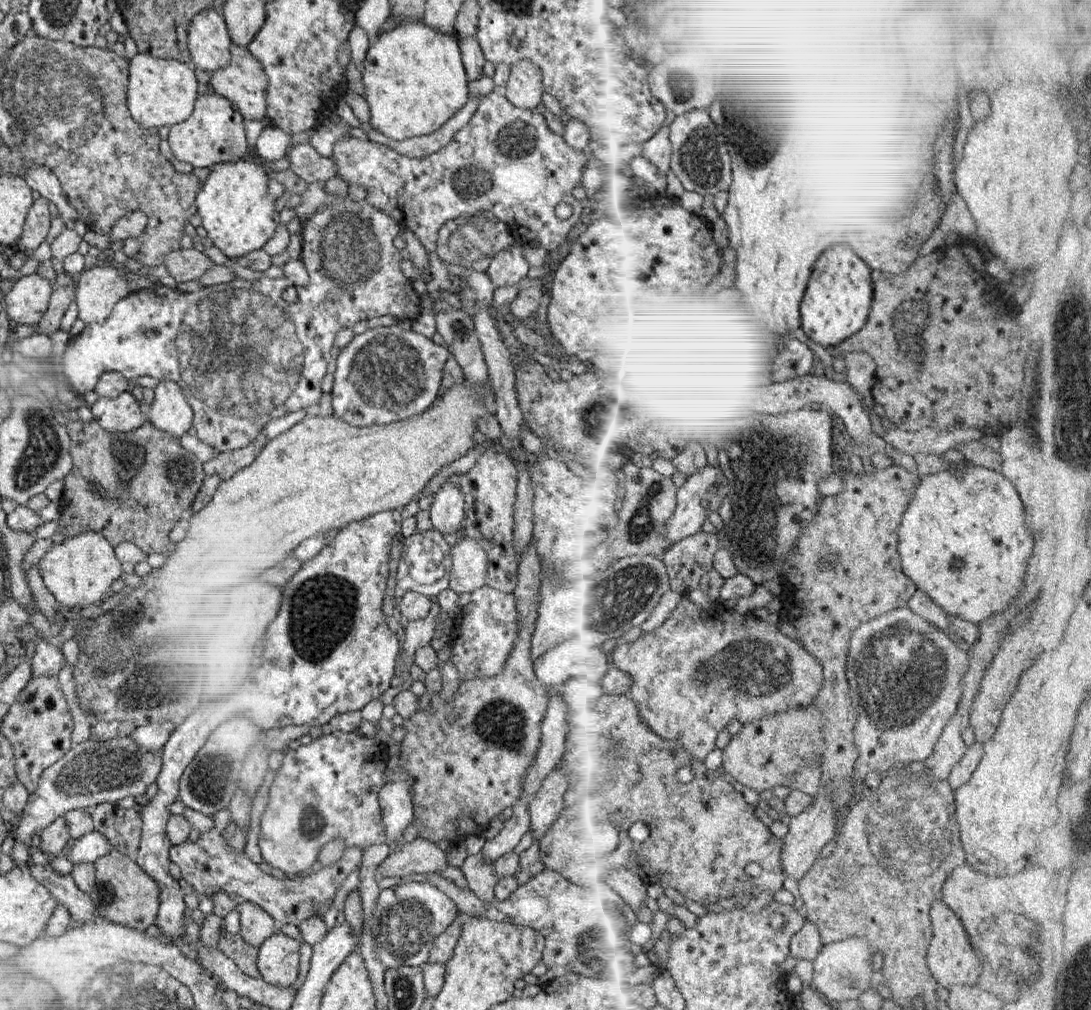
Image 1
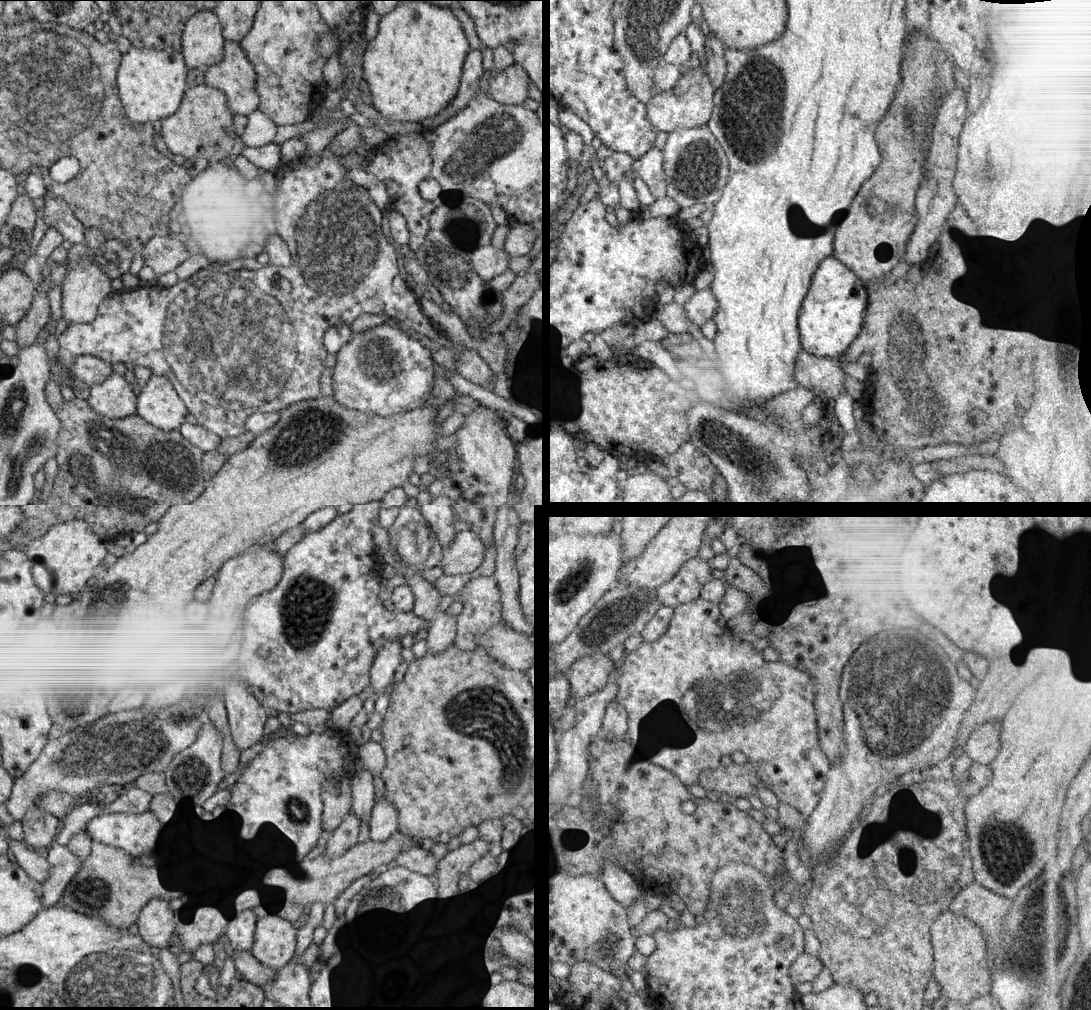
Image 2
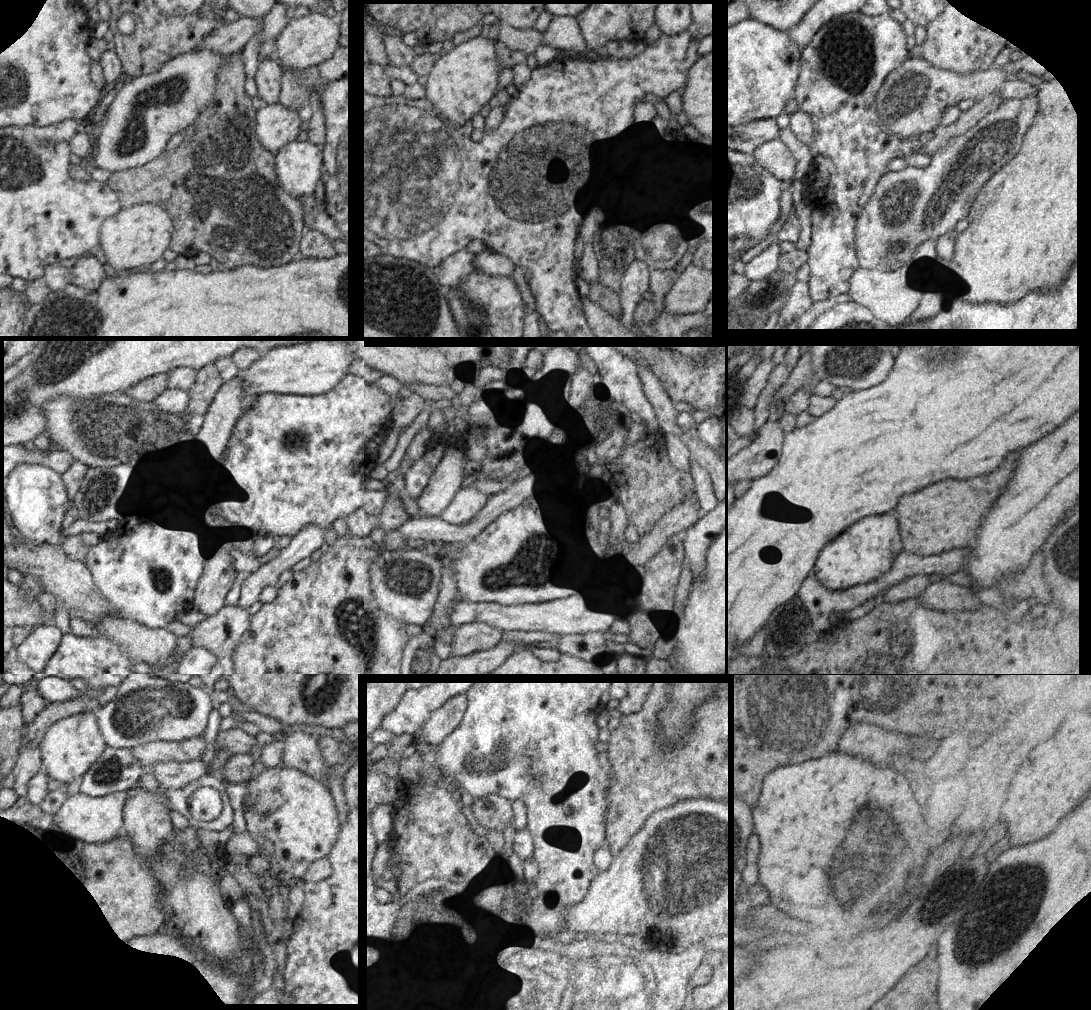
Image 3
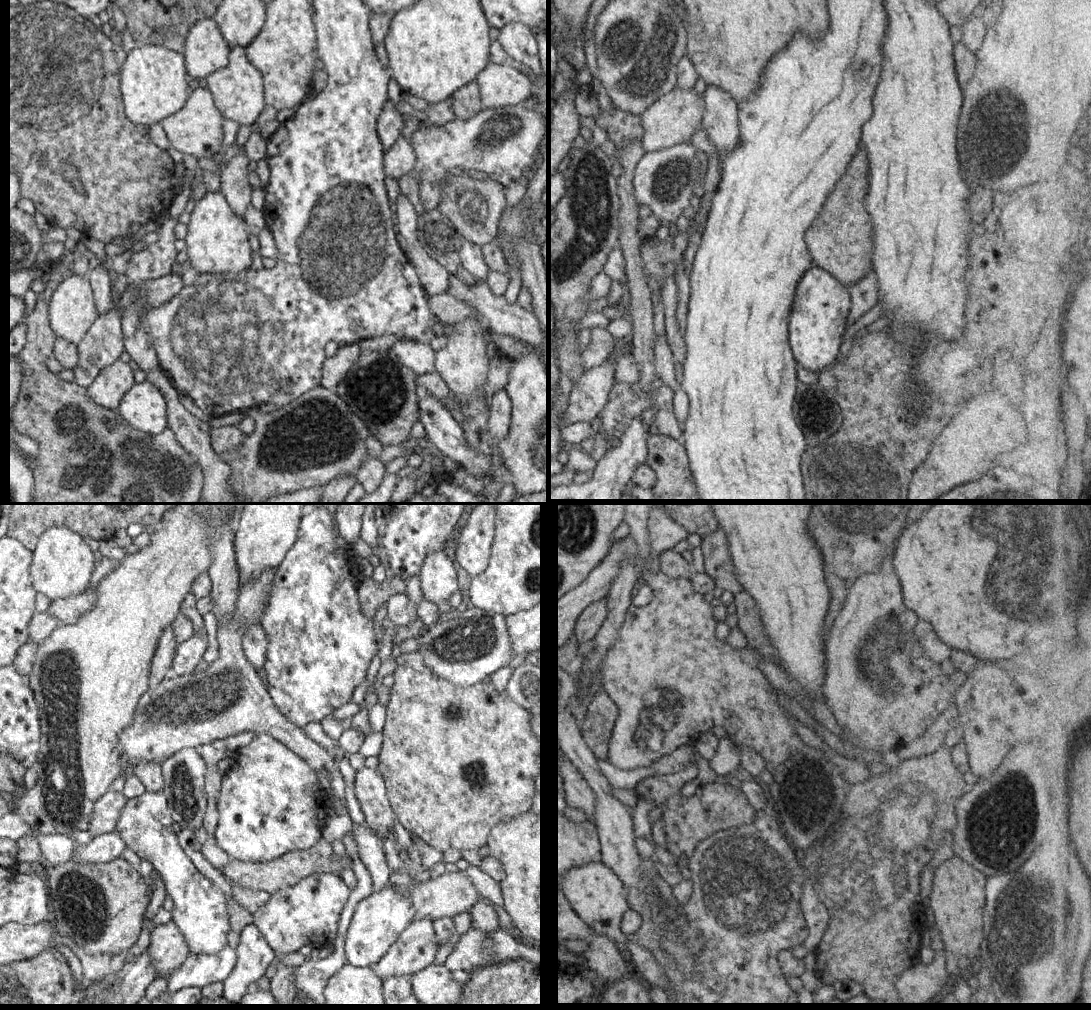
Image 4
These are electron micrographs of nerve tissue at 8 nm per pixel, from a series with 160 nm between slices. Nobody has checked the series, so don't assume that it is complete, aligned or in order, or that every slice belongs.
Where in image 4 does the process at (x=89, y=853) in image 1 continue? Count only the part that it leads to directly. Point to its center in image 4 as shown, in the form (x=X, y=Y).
(x=198, y=910)

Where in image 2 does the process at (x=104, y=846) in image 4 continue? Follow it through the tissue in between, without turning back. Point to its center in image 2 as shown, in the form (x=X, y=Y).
(x=62, y=864)

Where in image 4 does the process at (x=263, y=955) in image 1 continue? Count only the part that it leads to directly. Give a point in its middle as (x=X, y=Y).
(x=307, y=914)

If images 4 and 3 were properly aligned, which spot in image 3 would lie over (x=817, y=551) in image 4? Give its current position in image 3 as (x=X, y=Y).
(x=707, y=727)

